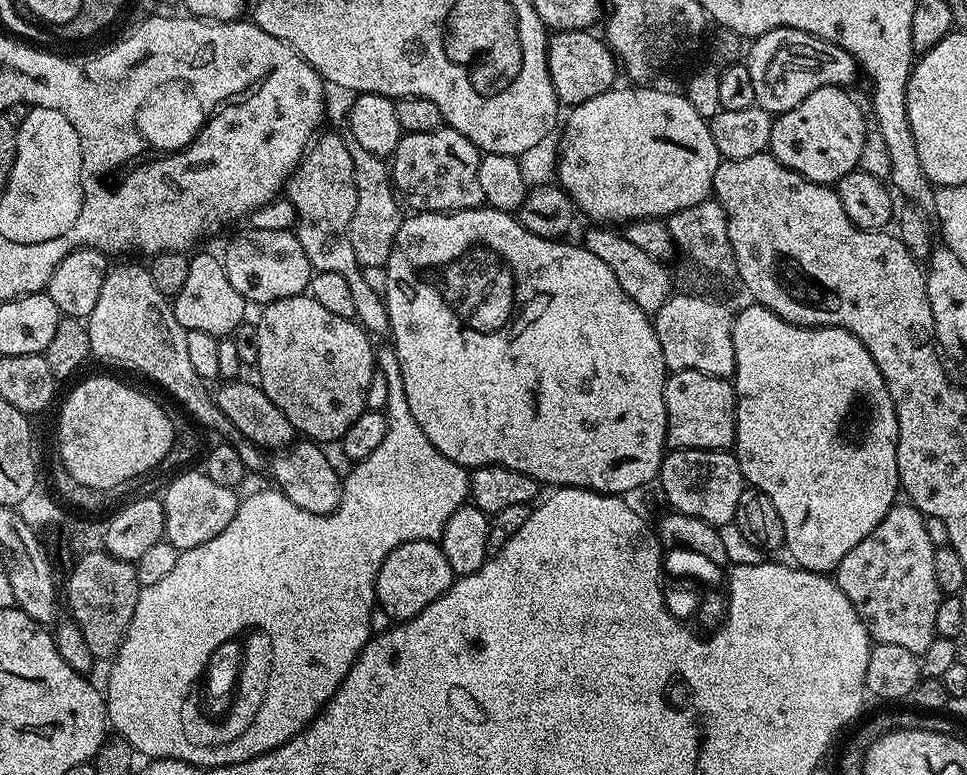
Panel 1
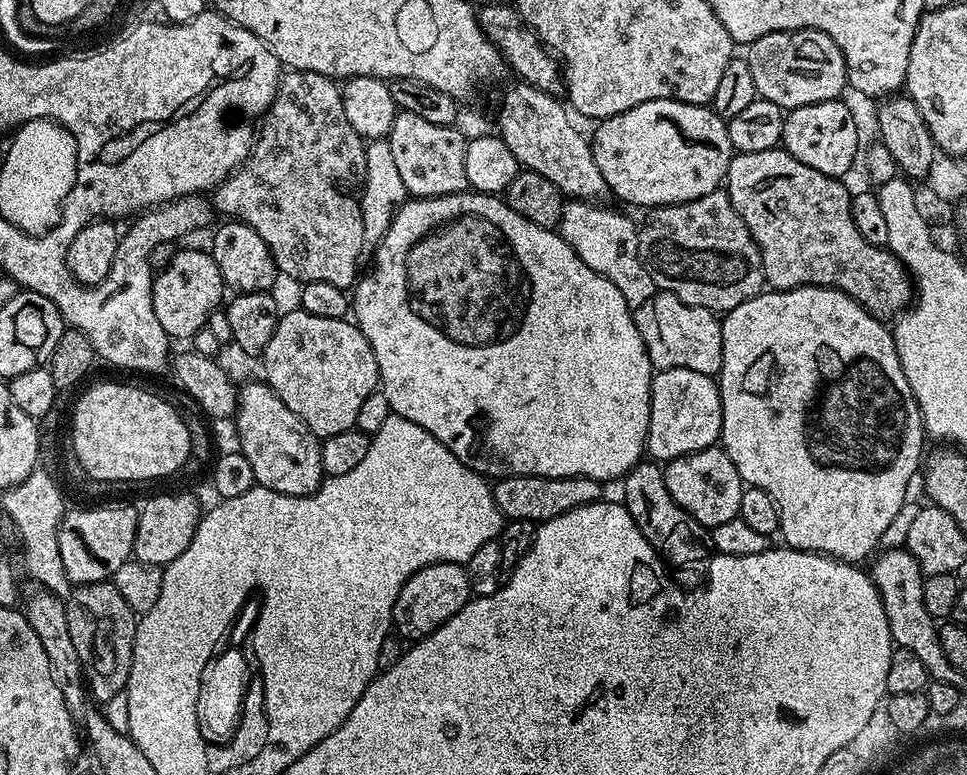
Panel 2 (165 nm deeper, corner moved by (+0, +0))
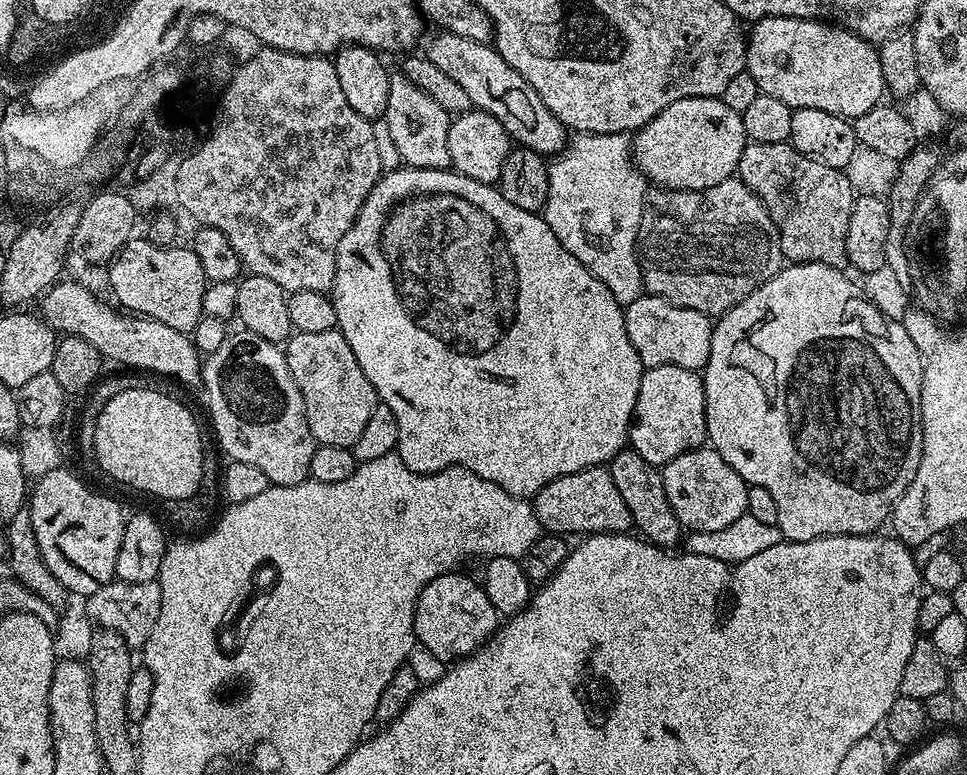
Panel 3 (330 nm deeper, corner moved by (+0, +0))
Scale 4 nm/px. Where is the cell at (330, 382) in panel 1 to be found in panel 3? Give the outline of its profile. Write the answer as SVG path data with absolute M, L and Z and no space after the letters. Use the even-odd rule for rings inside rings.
M336 328L322 330L319 334L296 332L286 341L286 355L290 374L294 382L298 382L298 390L302 390L302 402L306 406L306 422L310 422L310 434L314 434L317 445L351 448L362 435L370 414L374 414L378 397L370 378L362 374L362 366L358 366L358 358L354 358L354 350L350 350L350 342L346 342L344 335Z

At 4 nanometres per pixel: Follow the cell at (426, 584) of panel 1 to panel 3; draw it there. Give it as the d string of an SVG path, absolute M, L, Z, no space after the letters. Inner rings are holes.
M460 570L444 572L438 578L426 582L422 594L418 594L416 599L416 609L412 611L412 632L416 636L416 643L436 660L455 662L469 656L485 644L498 627L496 607L490 598L486 598L483 583L476 581L475 584L462 573Z

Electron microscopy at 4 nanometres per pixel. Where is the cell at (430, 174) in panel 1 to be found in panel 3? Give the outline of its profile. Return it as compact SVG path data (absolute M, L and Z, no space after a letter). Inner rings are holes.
M403 74L393 75L390 79L390 98L382 119L390 126L390 139L398 149L401 161L410 168L426 170L448 170L452 168L448 125L450 117L430 94L422 94Z

